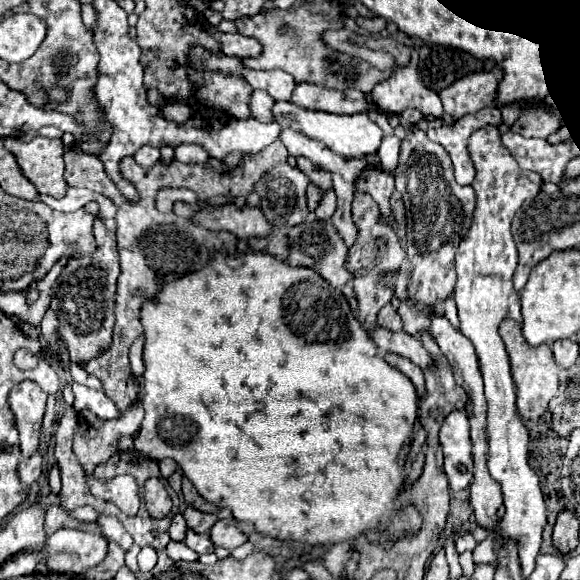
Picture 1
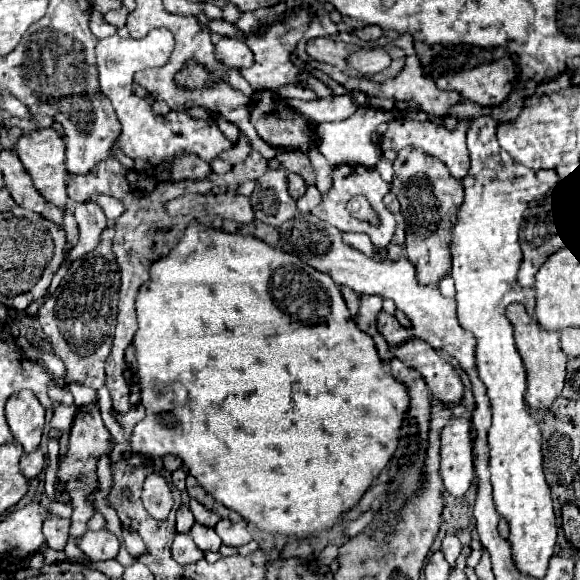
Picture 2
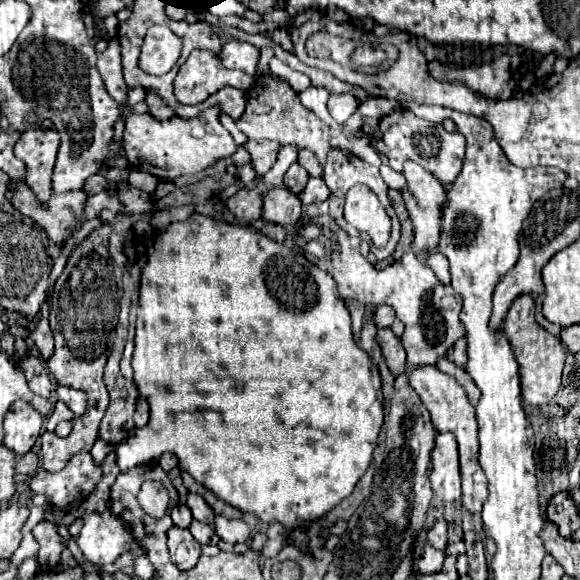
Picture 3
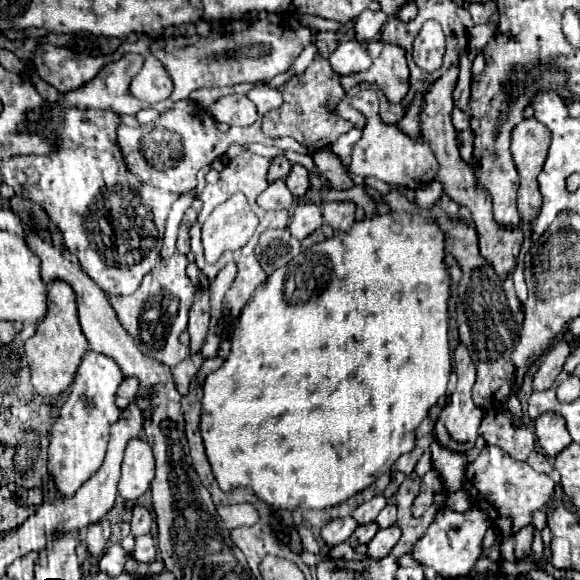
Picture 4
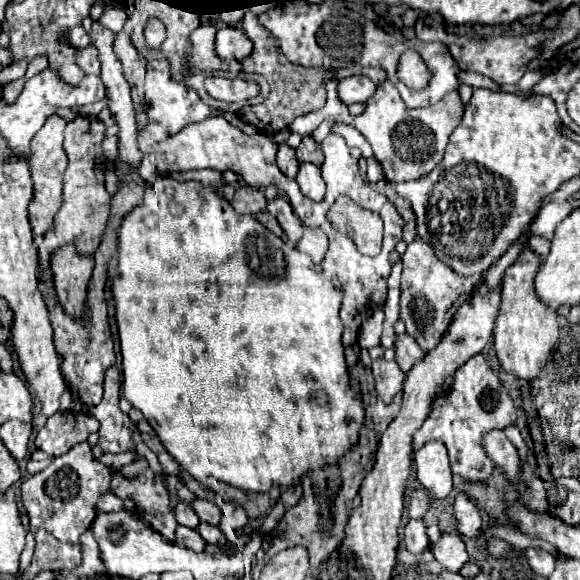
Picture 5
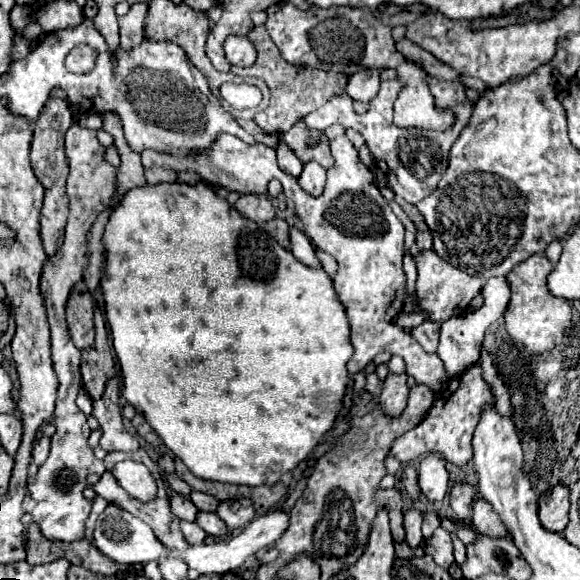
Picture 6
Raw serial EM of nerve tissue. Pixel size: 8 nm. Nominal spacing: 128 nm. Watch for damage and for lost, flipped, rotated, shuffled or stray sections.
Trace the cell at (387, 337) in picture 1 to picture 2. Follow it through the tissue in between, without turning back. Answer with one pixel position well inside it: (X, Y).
(445, 383)

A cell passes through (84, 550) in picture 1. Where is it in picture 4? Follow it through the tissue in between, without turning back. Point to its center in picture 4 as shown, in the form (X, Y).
(453, 543)

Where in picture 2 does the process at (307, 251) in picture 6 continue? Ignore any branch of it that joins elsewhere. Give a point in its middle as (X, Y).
(272, 204)

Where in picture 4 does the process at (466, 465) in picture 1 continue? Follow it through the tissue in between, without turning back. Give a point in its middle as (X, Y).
(137, 472)

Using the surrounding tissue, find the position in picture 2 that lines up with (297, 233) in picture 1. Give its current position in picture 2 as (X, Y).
(283, 224)

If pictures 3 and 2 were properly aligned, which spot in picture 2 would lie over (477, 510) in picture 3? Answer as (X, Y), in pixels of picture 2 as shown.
(482, 507)

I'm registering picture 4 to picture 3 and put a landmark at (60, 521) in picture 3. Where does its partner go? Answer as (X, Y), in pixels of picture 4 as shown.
(506, 522)

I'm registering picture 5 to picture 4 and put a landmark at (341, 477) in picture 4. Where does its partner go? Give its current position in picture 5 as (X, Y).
(230, 468)

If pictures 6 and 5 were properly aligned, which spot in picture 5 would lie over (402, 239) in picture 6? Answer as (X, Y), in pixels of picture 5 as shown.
(394, 231)

